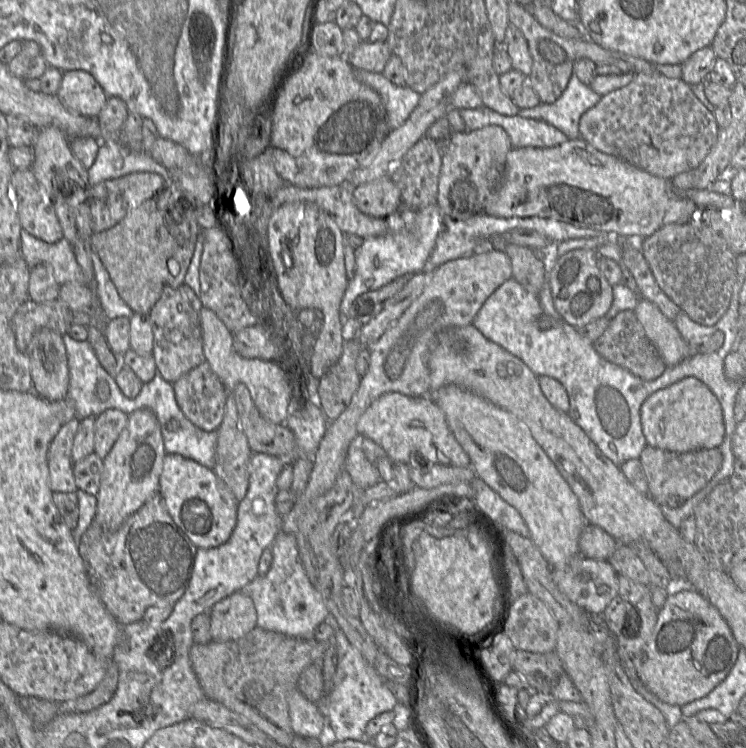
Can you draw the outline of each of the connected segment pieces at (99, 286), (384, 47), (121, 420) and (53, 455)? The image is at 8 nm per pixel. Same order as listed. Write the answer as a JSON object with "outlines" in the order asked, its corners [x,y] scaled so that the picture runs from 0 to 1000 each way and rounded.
{"outlines":[[[[123,336],[121,346],[125,352],[127,394],[131,397],[139,425],[146,429],[157,424],[174,425],[180,417],[160,396],[130,340]]],[[[485,55],[472,68],[465,68],[464,80],[475,92],[512,98],[525,74],[524,66],[517,55]]],[[[150,545],[127,560],[126,604],[137,614],[145,608],[172,566],[173,555]]],[[[99,559],[86,567],[71,586],[63,607],[66,648],[74,658],[102,658],[98,634],[97,596],[107,561]]]]}

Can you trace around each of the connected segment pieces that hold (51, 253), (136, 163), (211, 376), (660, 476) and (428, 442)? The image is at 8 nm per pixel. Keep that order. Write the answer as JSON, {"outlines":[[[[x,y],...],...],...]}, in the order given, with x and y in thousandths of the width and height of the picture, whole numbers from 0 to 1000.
{"outlines":[[[[28,305],[27,338],[39,360],[51,353],[67,357],[74,376],[80,382],[88,378],[118,382],[98,330],[86,317],[75,325],[66,326]]],[[[157,186],[134,191],[129,213],[117,230],[121,250],[180,230],[209,231],[223,246],[229,242],[227,229],[197,203],[177,201]]],[[[275,481],[232,512],[239,543],[263,571],[290,576],[300,557],[304,523]]],[[[866,595],[857,615],[869,646],[870,664],[887,675],[897,662],[921,668],[938,656],[964,628],[968,607],[962,599],[912,606]]],[[[520,524],[501,535],[483,557],[479,566],[483,584],[495,586],[511,596],[524,614],[566,626],[580,620],[592,620],[607,624],[631,624],[627,607],[614,592],[605,578],[597,555],[576,529],[551,531],[535,524]]]]}

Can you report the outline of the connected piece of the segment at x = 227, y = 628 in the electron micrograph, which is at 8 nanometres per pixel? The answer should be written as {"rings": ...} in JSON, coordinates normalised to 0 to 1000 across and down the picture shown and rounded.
{"rings":[[[318,790],[286,809],[280,817],[284,857],[311,857],[345,837],[345,817],[330,790]]]}

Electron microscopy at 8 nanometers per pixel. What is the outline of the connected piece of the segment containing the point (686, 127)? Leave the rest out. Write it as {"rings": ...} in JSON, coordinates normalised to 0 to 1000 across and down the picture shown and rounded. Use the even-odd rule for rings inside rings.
{"rings":[[[879,94],[874,99],[851,99],[850,106],[842,114],[807,128],[804,135],[798,142],[787,147],[779,155],[776,160],[776,178],[777,184],[808,205],[835,213],[877,235],[890,239],[901,239],[910,231],[932,227],[940,219],[940,217],[946,211],[946,209],[949,209],[952,201],[961,190],[964,168],[957,151],[948,146],[944,139],[932,128],[926,120],[925,114],[917,110],[913,104],[897,104]]]}

